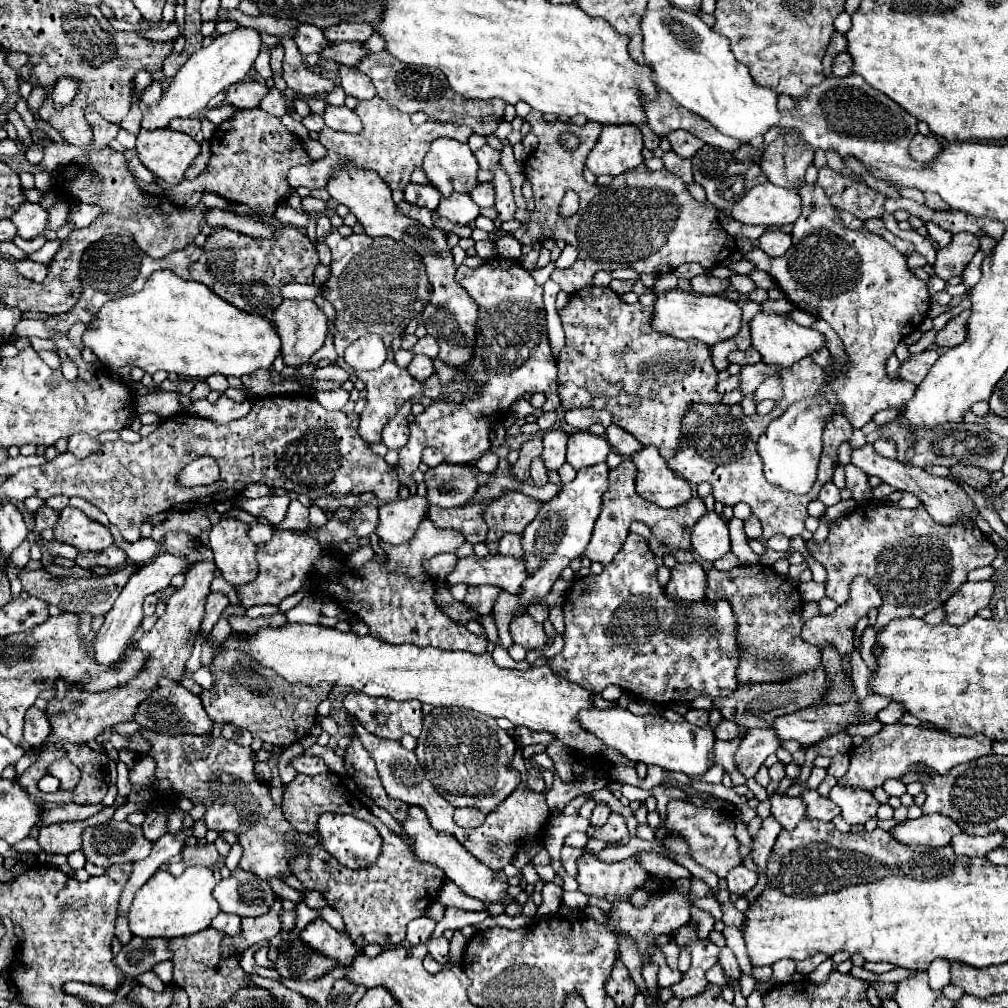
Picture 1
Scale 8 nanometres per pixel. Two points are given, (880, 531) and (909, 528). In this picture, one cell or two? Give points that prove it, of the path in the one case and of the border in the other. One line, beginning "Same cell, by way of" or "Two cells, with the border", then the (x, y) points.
Same cell, by way of (882, 537)

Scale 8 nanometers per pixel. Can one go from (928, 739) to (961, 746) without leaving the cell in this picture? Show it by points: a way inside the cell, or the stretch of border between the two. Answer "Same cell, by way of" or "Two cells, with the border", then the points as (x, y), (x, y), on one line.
Same cell, by way of (944, 738)

